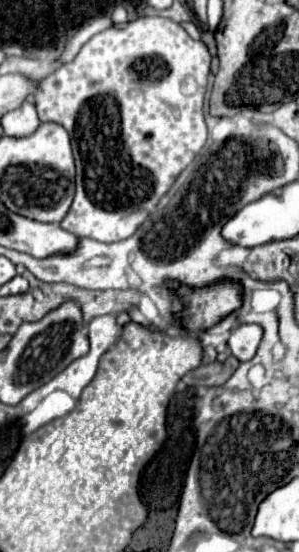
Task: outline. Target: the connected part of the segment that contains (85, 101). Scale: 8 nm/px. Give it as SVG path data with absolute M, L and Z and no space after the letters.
M139 17L131 23L127 23L123 29L117 27L109 27L101 33L97 33L75 57L75 61L61 65L59 69L55 69L51 75L43 77L37 81L37 91L33 95L35 99L35 107L39 113L39 119L43 123L47 121L55 121L59 125L63 125L71 137L71 145L73 145L73 155L75 155L75 163L77 163L77 193L73 199L73 205L69 209L69 213L65 215L65 219L61 221L61 227L77 237L91 237L97 241L121 241L131 237L139 225L147 219L147 215L151 213L151 209L159 203L159 199L169 191L169 187L175 183L177 175L195 159L195 155L203 149L205 139L207 139L207 127L205 127L205 119L203 119L203 99L205 99L205 89L207 89L207 79L209 79L209 63L211 63L211 55L207 51L207 47L203 45L203 41L197 41L193 37L189 37L189 33L177 25L171 19L165 17Z

